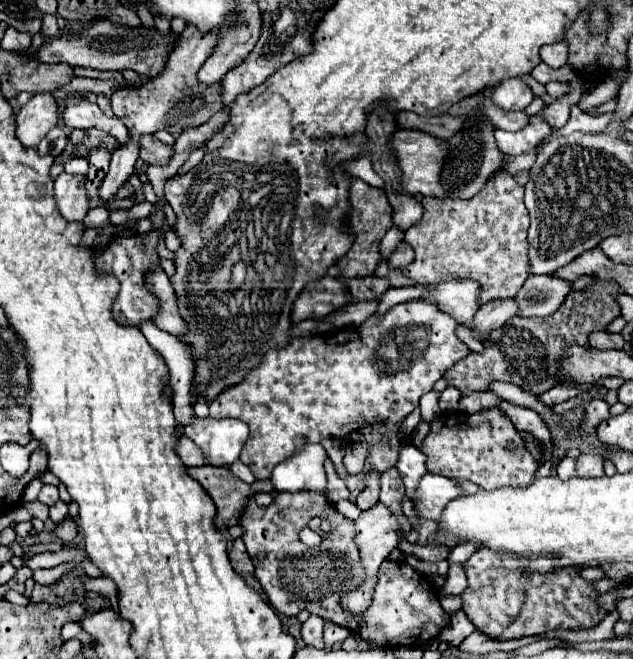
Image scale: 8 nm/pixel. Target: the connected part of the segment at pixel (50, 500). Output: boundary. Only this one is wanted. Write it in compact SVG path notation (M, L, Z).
M44 485L42 491L38 493L38 501L44 505L54 505L58 501L58 489L54 485Z

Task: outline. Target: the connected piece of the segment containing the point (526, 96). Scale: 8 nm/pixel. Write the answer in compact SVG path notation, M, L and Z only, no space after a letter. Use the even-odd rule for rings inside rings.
M508 79L502 85L498 85L492 93L492 101L504 111L526 109L532 103L532 99L532 89L520 79Z

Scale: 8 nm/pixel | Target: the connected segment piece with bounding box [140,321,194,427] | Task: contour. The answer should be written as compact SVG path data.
M142 321L140 331L148 339L148 343L166 359L170 369L170 387L174 393L174 415L180 427L190 425L194 421L194 409L190 403L190 385L194 379L194 359L190 349L178 341L178 337L160 331L152 321Z

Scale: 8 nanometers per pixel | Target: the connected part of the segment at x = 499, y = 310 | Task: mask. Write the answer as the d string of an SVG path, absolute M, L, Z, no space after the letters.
M514 299L490 301L490 303L484 303L476 315L478 315L476 325L472 329L478 331L480 341L484 341L492 329L496 329L498 325L504 325L508 319L518 315L518 305Z

